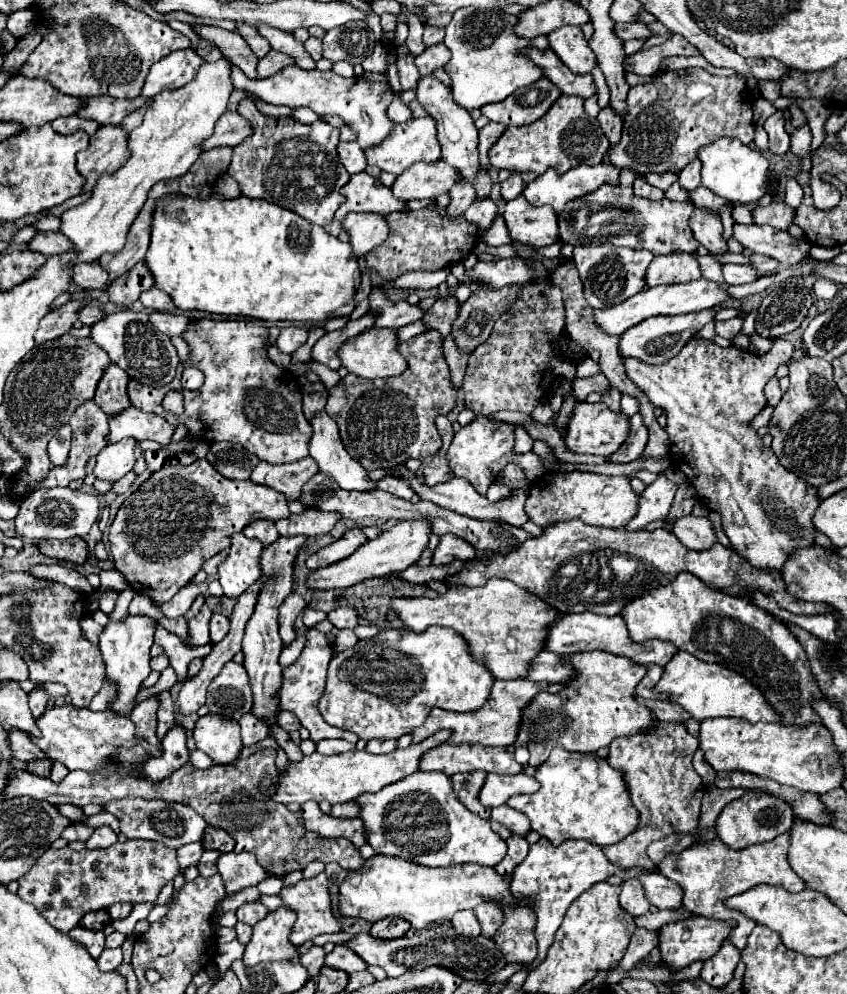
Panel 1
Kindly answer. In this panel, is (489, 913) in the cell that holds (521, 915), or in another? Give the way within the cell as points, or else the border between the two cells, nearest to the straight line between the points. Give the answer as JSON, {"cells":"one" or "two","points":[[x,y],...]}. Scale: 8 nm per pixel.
{"cells":"two","points":[[494,939],[494,936],[497,934],[497,931],[501,928],[502,922],[504,921],[503,907]]}

